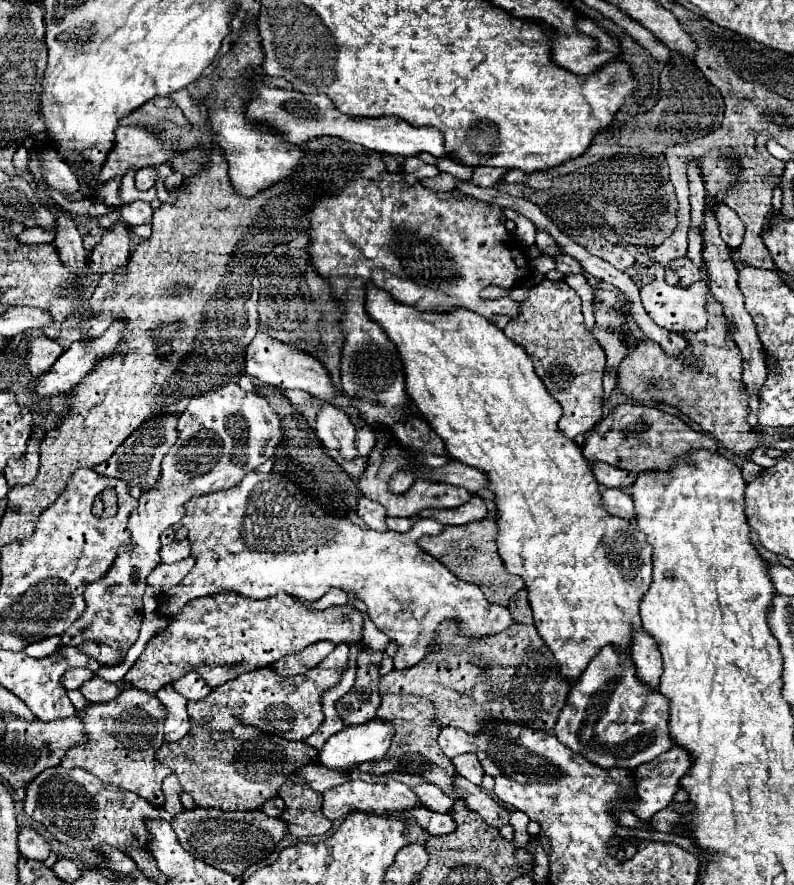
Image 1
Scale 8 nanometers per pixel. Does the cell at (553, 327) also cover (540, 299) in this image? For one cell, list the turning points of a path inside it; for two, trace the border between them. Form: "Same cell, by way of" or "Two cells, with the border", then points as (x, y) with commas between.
Same cell, by way of (547, 312)

